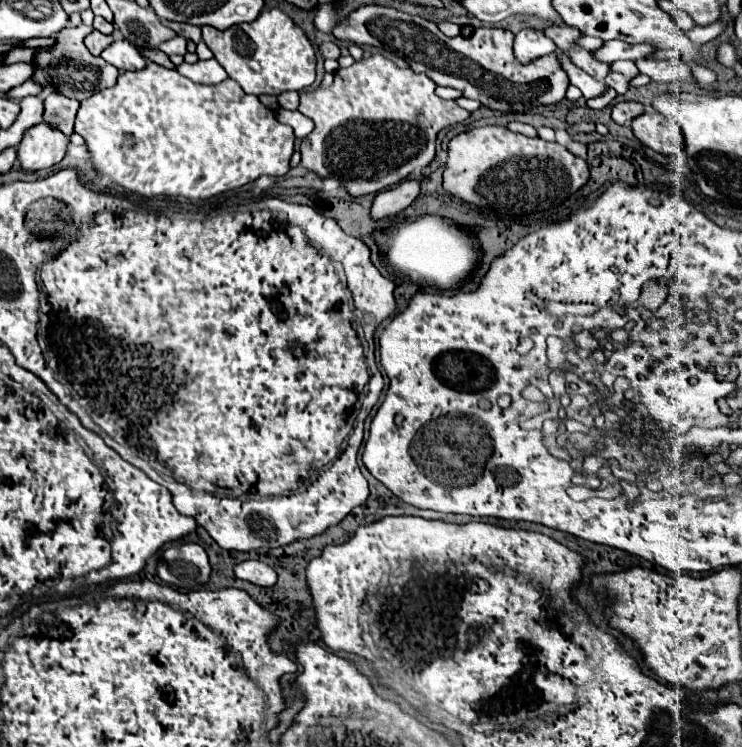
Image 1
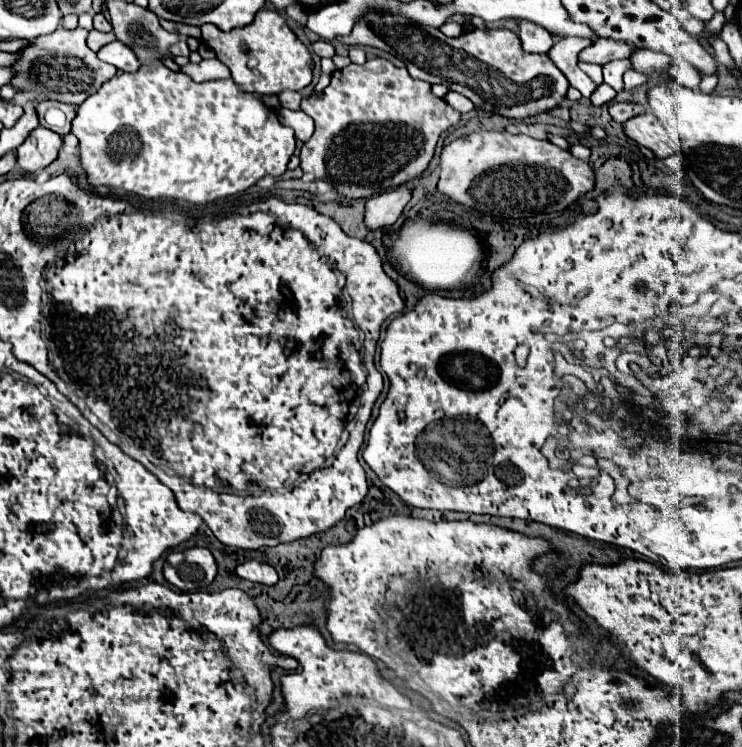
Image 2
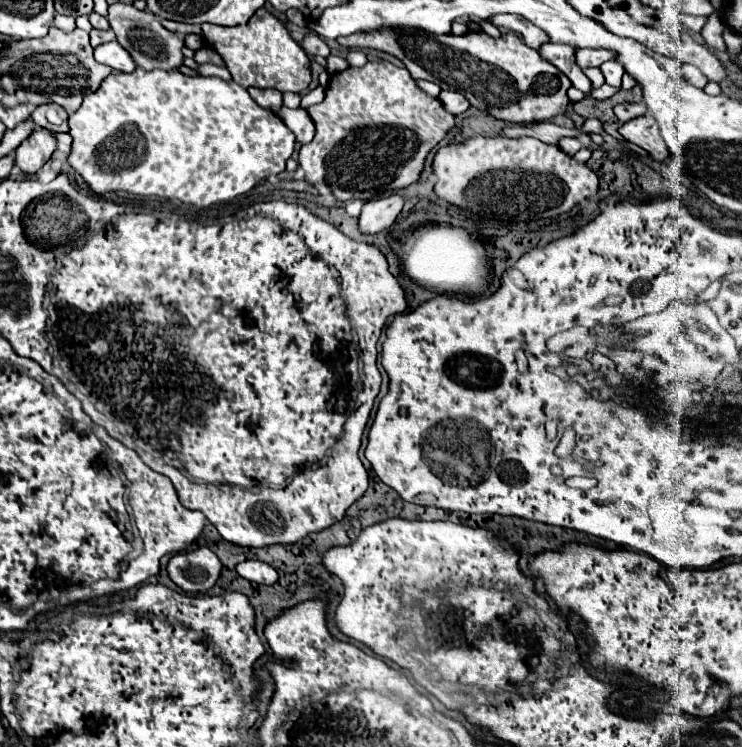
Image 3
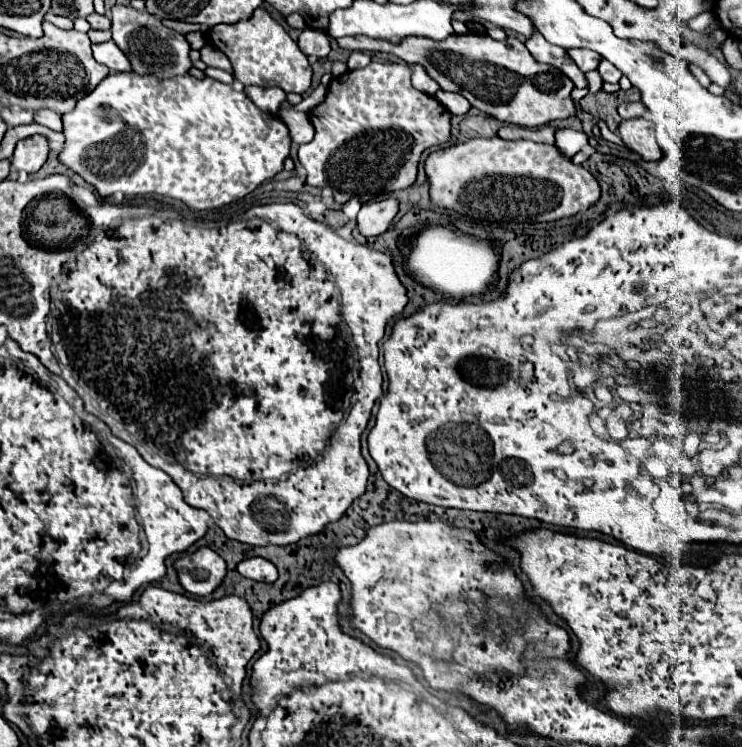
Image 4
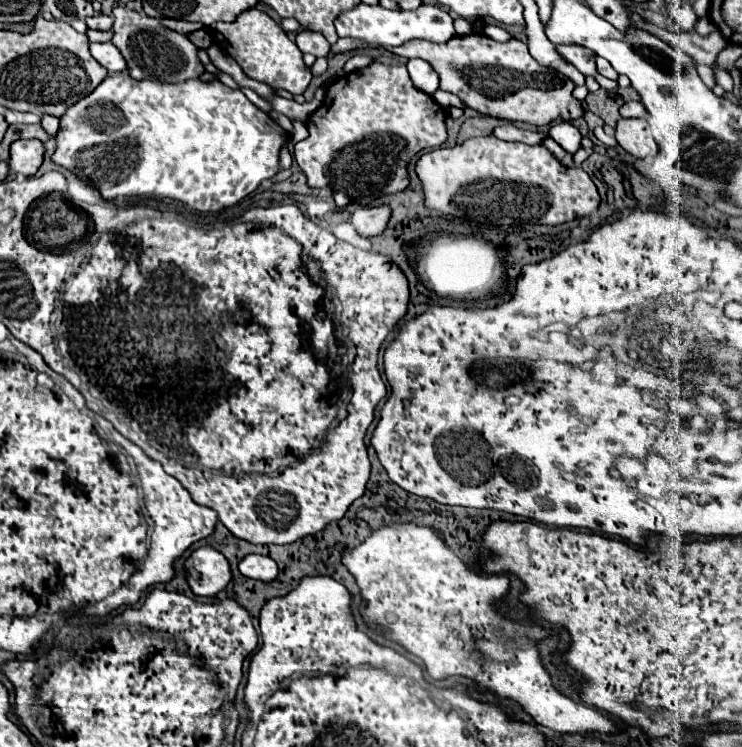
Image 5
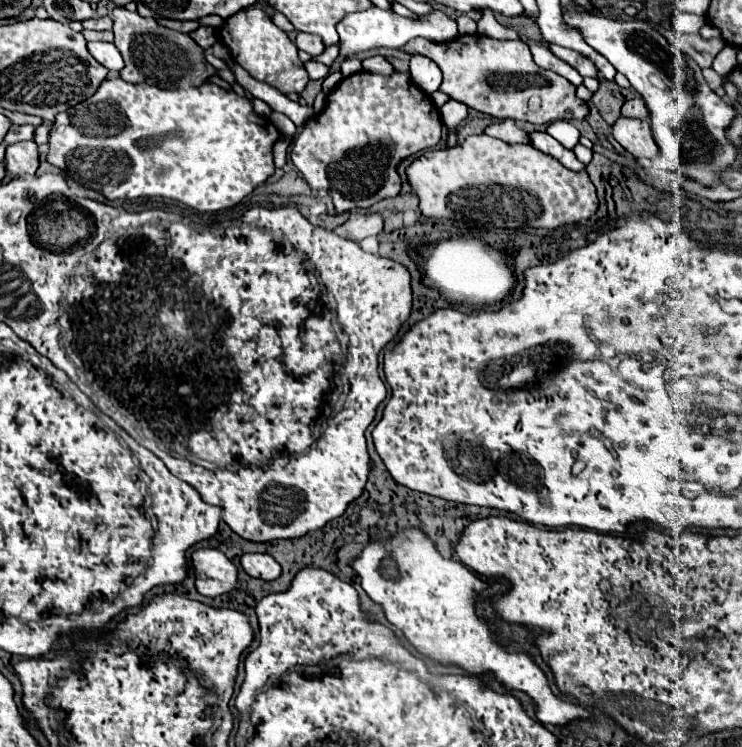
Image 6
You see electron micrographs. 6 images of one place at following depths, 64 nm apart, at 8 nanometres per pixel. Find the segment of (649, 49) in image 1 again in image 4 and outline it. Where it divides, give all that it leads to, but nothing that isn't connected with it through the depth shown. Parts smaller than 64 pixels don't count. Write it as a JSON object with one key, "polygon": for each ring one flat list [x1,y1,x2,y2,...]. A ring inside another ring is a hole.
{"polygon":[[572,48,568,50,570,58,576,62,576,66,582,70,582,72,588,72,588,70,596,70,602,56,598,52,592,52,592,50,580,50,580,48]]}

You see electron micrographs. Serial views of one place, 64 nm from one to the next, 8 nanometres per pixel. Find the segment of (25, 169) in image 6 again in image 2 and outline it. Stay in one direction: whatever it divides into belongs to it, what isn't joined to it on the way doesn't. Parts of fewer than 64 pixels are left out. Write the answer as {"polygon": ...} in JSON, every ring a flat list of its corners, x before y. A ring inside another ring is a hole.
{"polygon":[[38,126,28,134,24,144,20,144,20,148,16,150,18,166,24,172,36,172,40,168,46,168,58,158,60,148,62,148,62,136,44,126]]}

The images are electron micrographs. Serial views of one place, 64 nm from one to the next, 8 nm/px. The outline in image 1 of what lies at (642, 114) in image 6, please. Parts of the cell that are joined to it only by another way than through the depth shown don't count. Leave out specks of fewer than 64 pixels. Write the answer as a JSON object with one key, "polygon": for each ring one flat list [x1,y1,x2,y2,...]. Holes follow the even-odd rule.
{"polygon":[[618,102,612,108,612,120,616,124,630,124,634,118,638,118,640,114,644,114,644,106,638,102]]}

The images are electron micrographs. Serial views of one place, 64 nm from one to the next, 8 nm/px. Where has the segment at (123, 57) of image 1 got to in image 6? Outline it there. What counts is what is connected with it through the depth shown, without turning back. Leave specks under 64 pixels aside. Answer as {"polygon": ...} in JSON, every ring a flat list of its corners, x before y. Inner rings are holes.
{"polygon":[[88,42,88,50,108,70,120,72,124,68,124,60,122,60,120,52,114,48,114,44,108,44,108,42]]}

